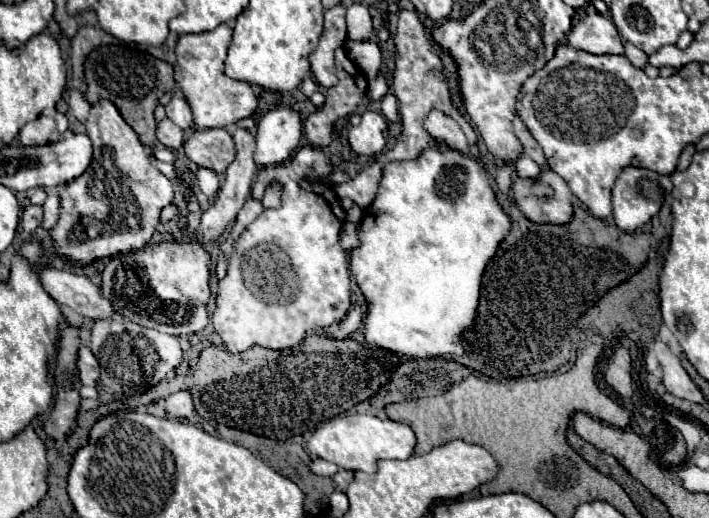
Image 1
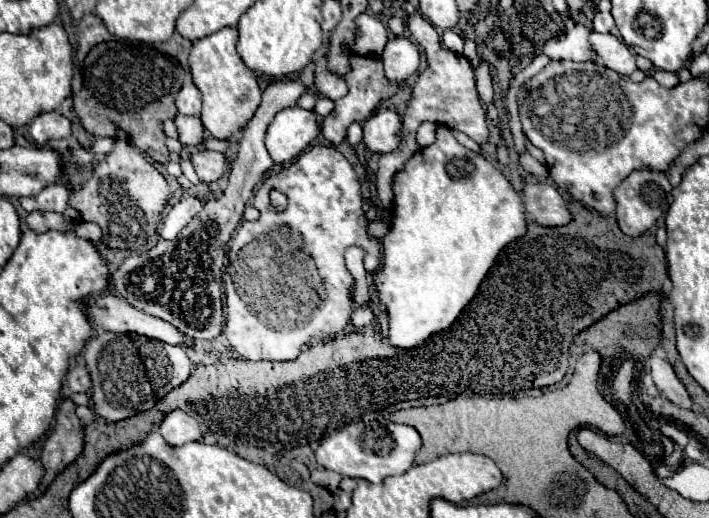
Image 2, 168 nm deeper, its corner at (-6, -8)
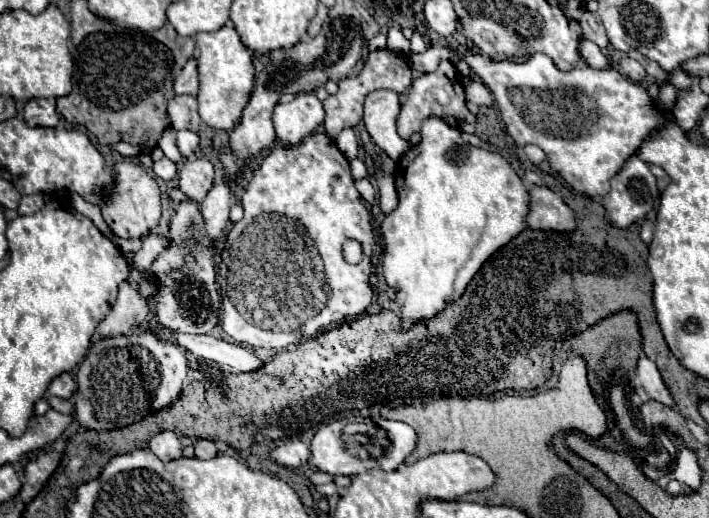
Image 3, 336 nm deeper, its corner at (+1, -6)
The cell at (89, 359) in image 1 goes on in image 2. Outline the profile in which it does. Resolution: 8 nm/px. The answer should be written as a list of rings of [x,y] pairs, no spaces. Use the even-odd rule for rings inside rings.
[[[74,364],[68,370],[68,386],[72,392],[88,392],[92,388],[92,380],[90,380],[90,372],[84,364]]]

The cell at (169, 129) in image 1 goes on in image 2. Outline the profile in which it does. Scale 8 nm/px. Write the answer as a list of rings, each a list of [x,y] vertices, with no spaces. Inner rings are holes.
[[[176,116],[174,118],[176,130],[178,130],[178,140],[182,146],[198,146],[202,144],[204,136],[204,126],[200,118],[190,118],[190,116]]]

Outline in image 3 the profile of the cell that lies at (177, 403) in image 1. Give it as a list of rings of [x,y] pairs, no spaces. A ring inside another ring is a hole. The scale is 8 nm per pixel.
[[[165,430],[161,434],[155,434],[149,440],[149,450],[161,460],[161,462],[171,462],[181,458],[181,442],[177,438],[177,434]]]

